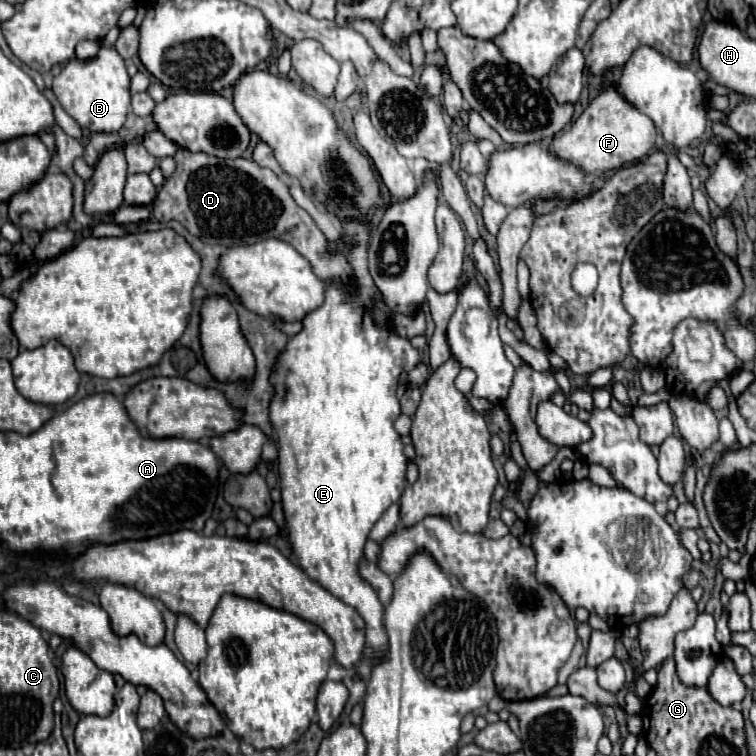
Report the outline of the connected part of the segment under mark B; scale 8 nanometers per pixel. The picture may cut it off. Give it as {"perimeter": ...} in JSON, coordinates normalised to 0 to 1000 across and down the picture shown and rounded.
{"perimeter":[[[132,62],[124,78],[93,78],[71,102],[69,120],[85,147],[98,155],[106,168],[114,168],[127,176],[156,173],[164,165],[172,144],[172,102],[167,97],[164,78],[151,62]]]}

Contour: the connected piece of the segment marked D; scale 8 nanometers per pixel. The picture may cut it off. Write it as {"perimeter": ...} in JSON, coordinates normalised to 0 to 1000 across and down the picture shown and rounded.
{"perimeter":[[[235,197],[230,213],[230,231],[217,239],[201,269],[201,284],[209,295],[235,292],[270,321],[296,327],[328,324],[354,313],[373,316],[376,308],[394,300],[394,335],[410,345],[413,358],[429,372],[439,366],[452,372],[463,369],[466,358],[458,343],[452,337],[437,340],[434,316],[418,300],[413,287],[389,269],[381,245],[362,226],[344,221],[333,210],[288,210],[249,197]]]}

